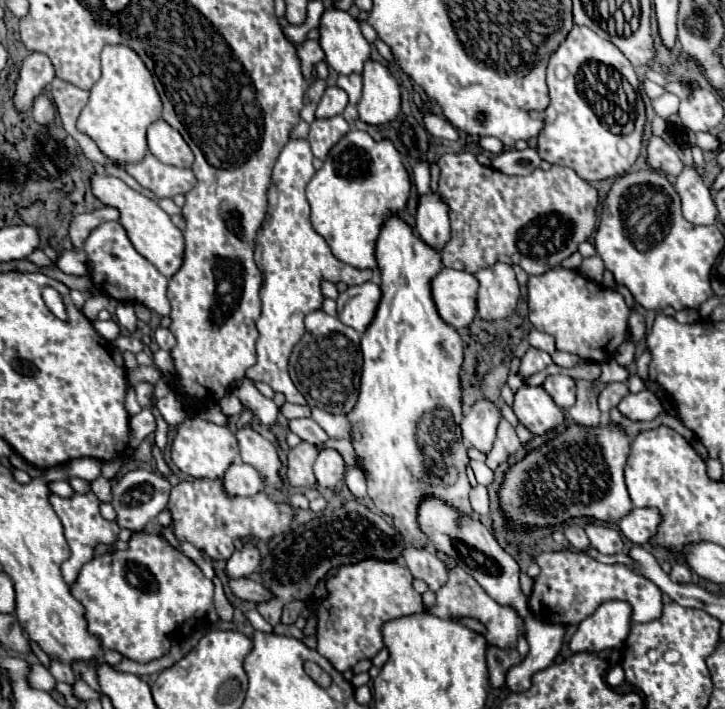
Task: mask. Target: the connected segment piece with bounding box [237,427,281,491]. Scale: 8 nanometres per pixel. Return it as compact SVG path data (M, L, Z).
M251 427L239 429L237 441L241 449L241 459L255 467L267 479L269 487L281 491L281 483L277 483L277 473L279 473L277 469L281 469L281 459L277 455L276 447Z

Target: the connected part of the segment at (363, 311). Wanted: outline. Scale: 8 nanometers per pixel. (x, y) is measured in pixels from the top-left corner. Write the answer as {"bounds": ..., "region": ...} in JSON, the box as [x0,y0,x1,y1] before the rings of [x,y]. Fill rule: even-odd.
{"bounds":[337,281,381,333],"region":[[[375,281],[349,287],[337,297],[337,317],[341,323],[363,333],[371,325],[379,301],[381,287]]]}

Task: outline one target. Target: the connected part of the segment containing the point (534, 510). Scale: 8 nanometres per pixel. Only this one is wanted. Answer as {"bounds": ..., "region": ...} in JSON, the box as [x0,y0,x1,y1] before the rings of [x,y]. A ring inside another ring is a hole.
{"bounds":[501,423,633,527],"region":[[[613,423],[597,429],[565,427],[555,439],[509,469],[501,485],[501,505],[509,513],[511,527],[555,527],[571,517],[619,521],[633,509],[623,479],[629,449],[627,435]]]}

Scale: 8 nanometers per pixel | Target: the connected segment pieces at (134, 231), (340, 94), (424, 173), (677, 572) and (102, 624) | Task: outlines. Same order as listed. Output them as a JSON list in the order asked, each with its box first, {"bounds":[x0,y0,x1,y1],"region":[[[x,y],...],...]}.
[{"bounds":[91,175,185,279],"region":[[[93,175],[91,177],[91,187],[97,199],[101,199],[105,205],[115,207],[121,211],[121,225],[125,227],[133,247],[149,259],[167,279],[171,279],[183,265],[183,251],[185,251],[185,241],[183,233],[173,225],[171,217],[151,199],[145,197],[143,193],[137,193],[131,189],[127,183],[123,183],[117,177],[111,175]]]},{"bounds":[317,87,347,119],"region":[[[327,87],[319,105],[317,105],[317,119],[329,119],[329,117],[335,117],[335,115],[341,115],[343,109],[347,105],[347,97],[345,97],[345,91],[343,89],[337,89],[337,87]]]},{"bounds":[413,161,431,197],"region":[[[419,161],[417,167],[415,167],[415,171],[413,171],[413,183],[415,183],[415,189],[417,189],[419,197],[427,195],[429,181],[431,181],[431,177],[429,177],[429,165],[427,165],[427,161]]]},{"bounds":[669,563,691,583],"region":[[[673,563],[671,575],[669,575],[675,583],[691,583],[691,571],[687,565],[683,563]]]},{"bounds":[71,533,213,663],"region":[[[135,533],[127,551],[97,555],[85,563],[71,593],[85,607],[89,633],[97,635],[105,649],[115,649],[139,663],[163,657],[175,639],[187,637],[213,611],[211,579],[155,533]]]}]

